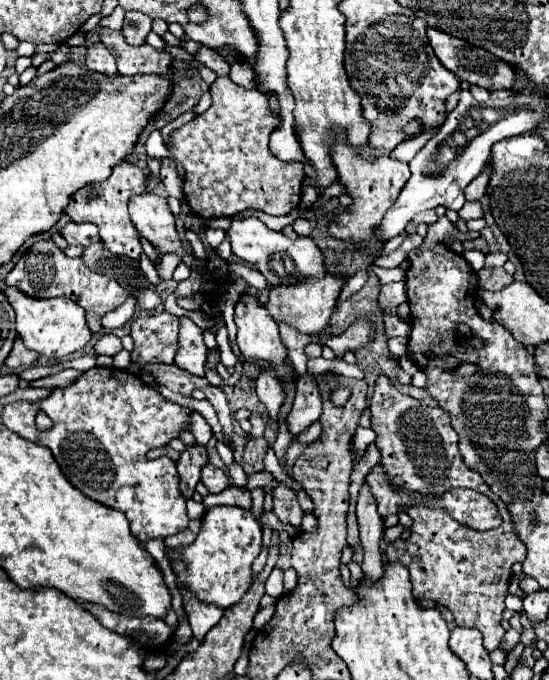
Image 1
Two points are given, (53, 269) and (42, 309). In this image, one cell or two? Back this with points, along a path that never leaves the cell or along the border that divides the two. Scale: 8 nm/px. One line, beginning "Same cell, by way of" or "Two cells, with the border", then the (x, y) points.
Two cells, with the border (7, 285), (20, 289), (24, 294), (34, 298), (70, 298), (70, 300), (76, 302), (85, 310), (88, 328), (95, 337)

